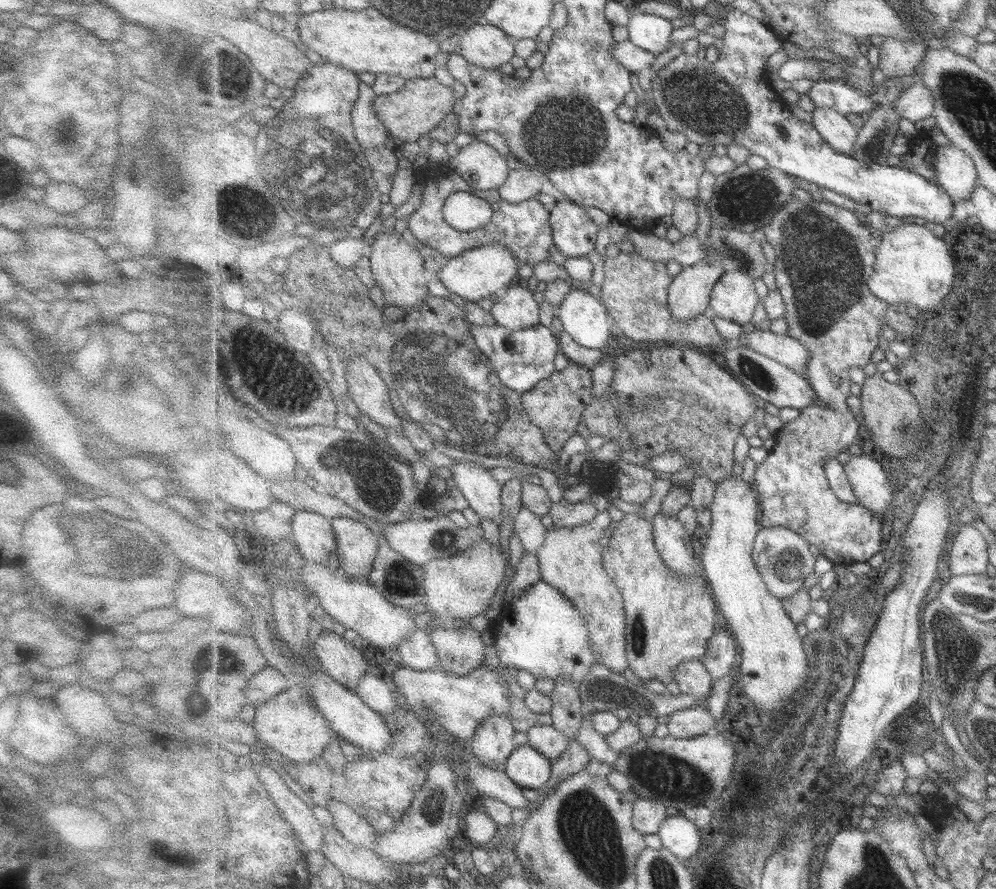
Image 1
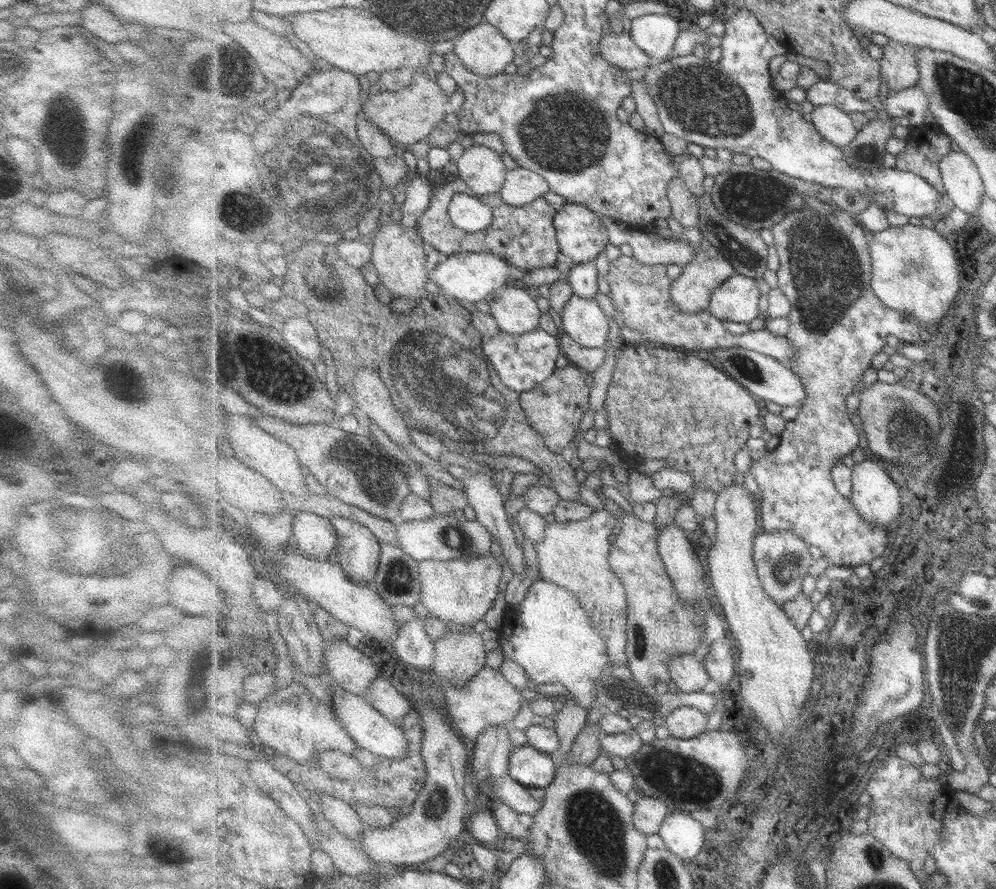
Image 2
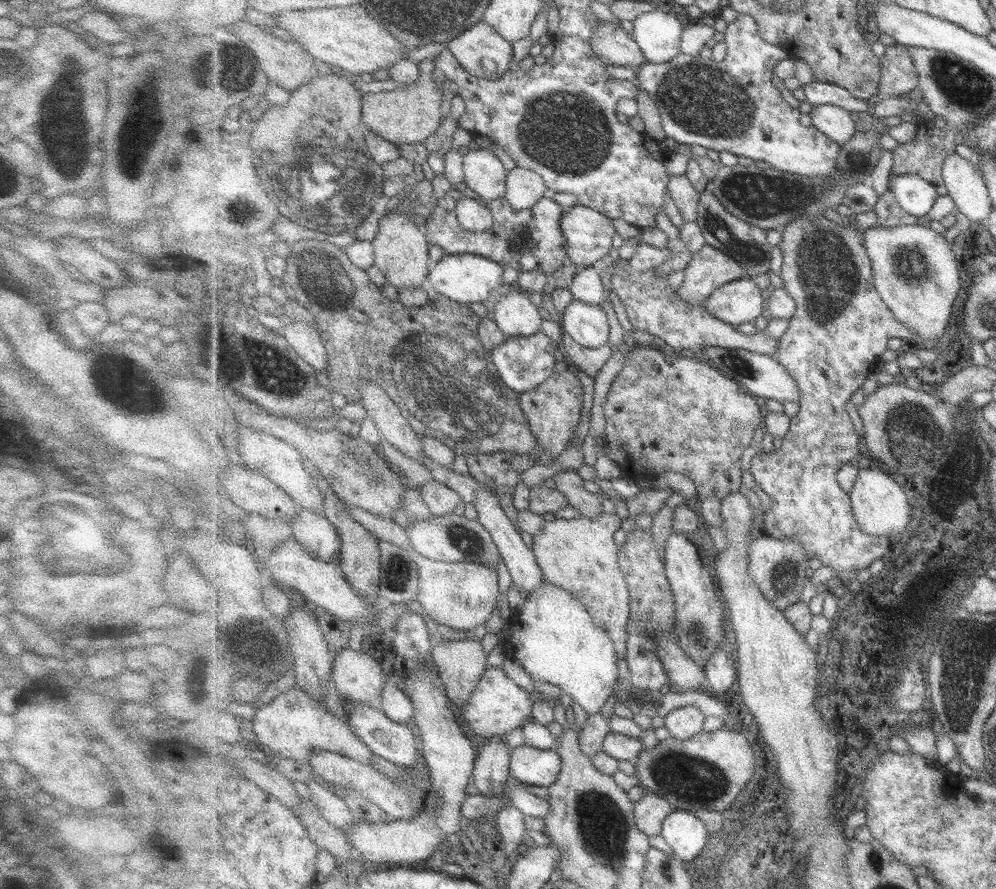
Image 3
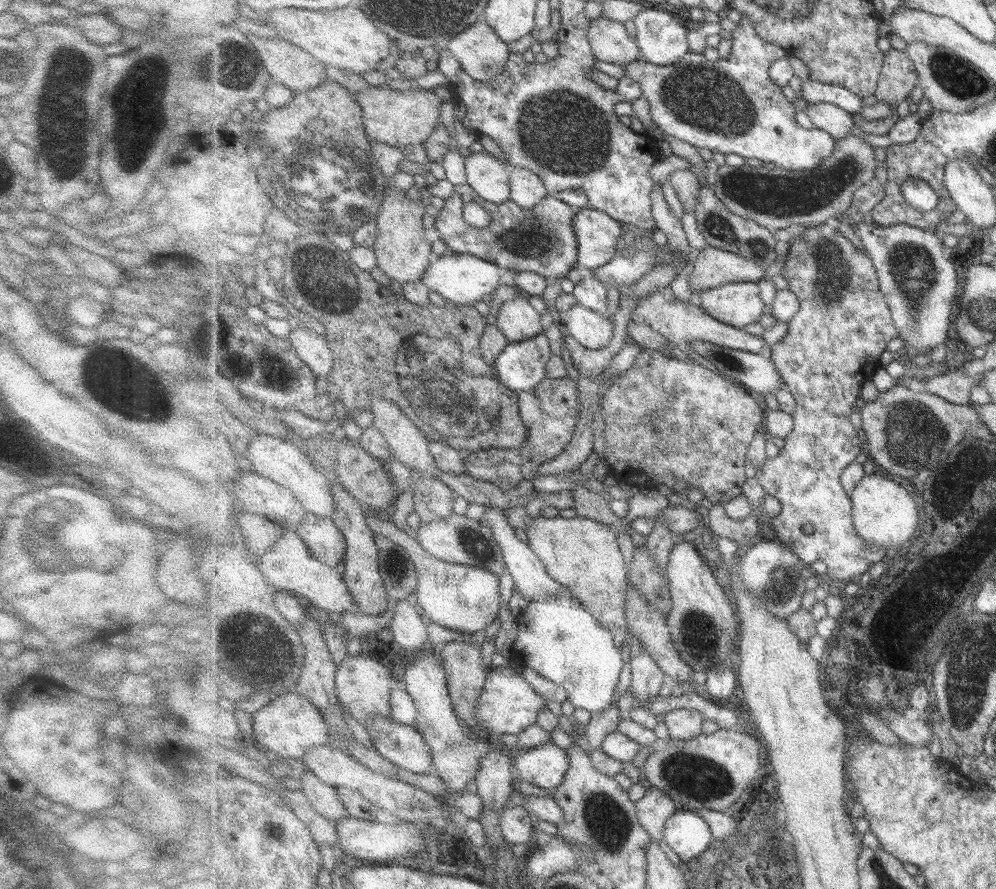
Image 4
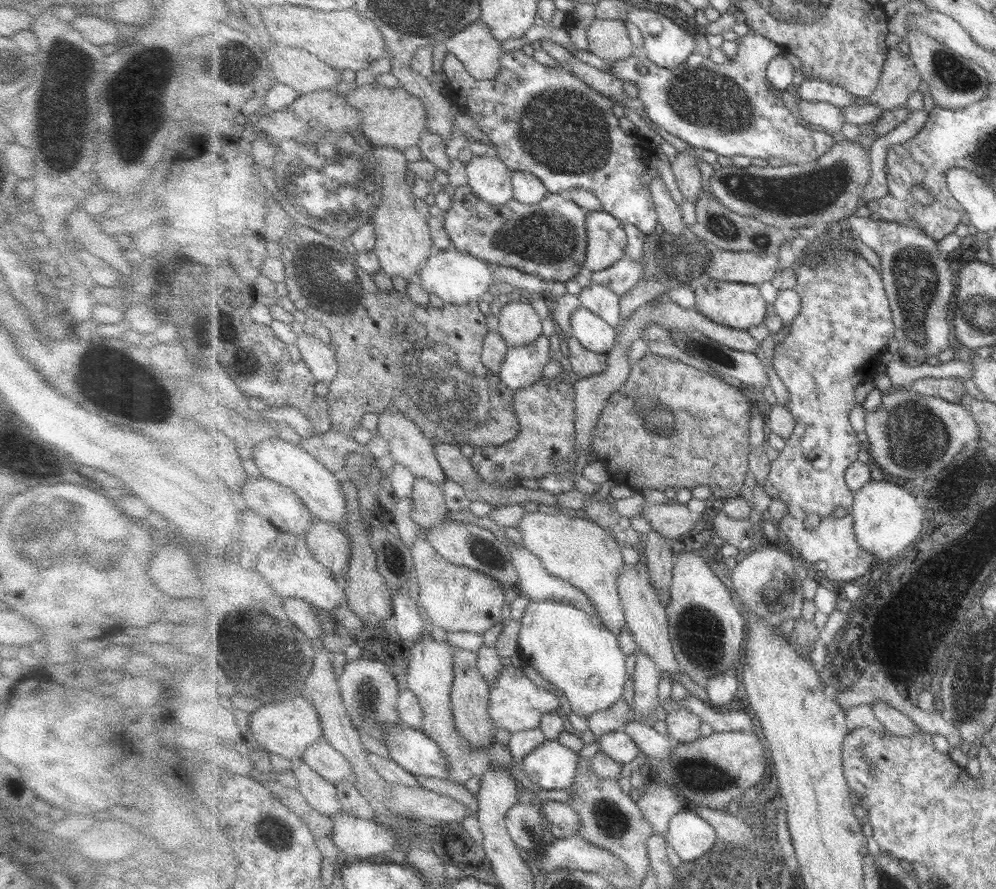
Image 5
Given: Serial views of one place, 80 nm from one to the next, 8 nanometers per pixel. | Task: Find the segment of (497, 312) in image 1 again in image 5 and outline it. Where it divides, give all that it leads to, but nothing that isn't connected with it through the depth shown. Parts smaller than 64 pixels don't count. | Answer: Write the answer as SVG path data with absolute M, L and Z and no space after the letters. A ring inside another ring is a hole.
M530 297L521 301L509 301L498 317L498 333L508 348L523 348L537 342L543 336L541 316L531 306Z

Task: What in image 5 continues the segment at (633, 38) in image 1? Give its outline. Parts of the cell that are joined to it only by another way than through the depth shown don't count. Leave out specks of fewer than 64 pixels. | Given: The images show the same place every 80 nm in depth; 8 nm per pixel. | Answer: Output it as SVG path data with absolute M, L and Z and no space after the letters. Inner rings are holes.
M656 7L629 8L627 20L643 30L641 53L657 66L675 69L687 62L691 54L697 52L695 36L675 24L674 17L657 14Z

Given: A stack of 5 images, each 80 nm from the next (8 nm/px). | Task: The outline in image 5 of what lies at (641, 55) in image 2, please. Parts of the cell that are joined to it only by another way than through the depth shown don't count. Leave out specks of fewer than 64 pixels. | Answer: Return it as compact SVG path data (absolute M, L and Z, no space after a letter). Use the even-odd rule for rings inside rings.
M621 20L590 21L588 30L590 52L611 64L638 52L633 42L629 40L627 26Z

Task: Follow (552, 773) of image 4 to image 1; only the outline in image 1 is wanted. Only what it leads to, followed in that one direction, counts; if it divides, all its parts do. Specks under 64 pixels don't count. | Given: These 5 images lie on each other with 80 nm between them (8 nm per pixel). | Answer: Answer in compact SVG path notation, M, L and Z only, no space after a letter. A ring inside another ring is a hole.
M528 744L517 746L504 770L509 778L524 789L539 790L550 780L553 761Z

